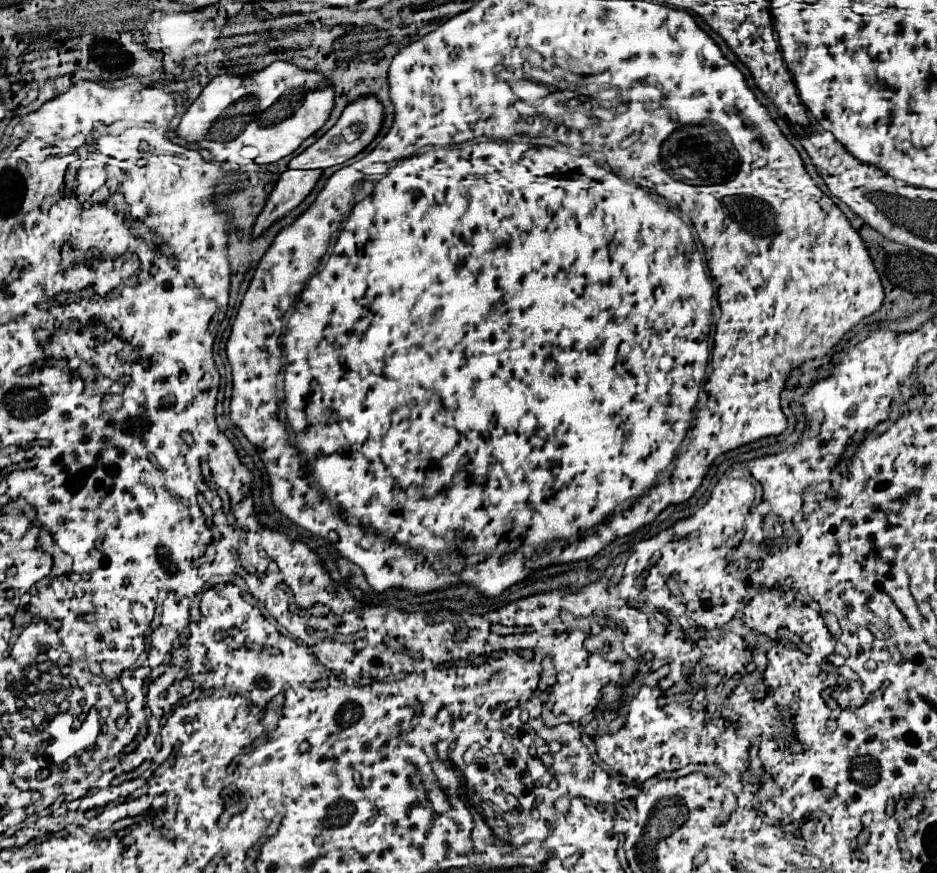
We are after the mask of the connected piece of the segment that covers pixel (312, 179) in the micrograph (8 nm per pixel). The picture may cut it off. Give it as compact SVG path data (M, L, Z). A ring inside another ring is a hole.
M289 169L281 175L277 181L273 193L269 195L265 209L257 217L257 223L253 227L253 235L261 235L265 229L269 229L271 223L293 211L317 185L323 169L315 171L301 171L301 169Z

